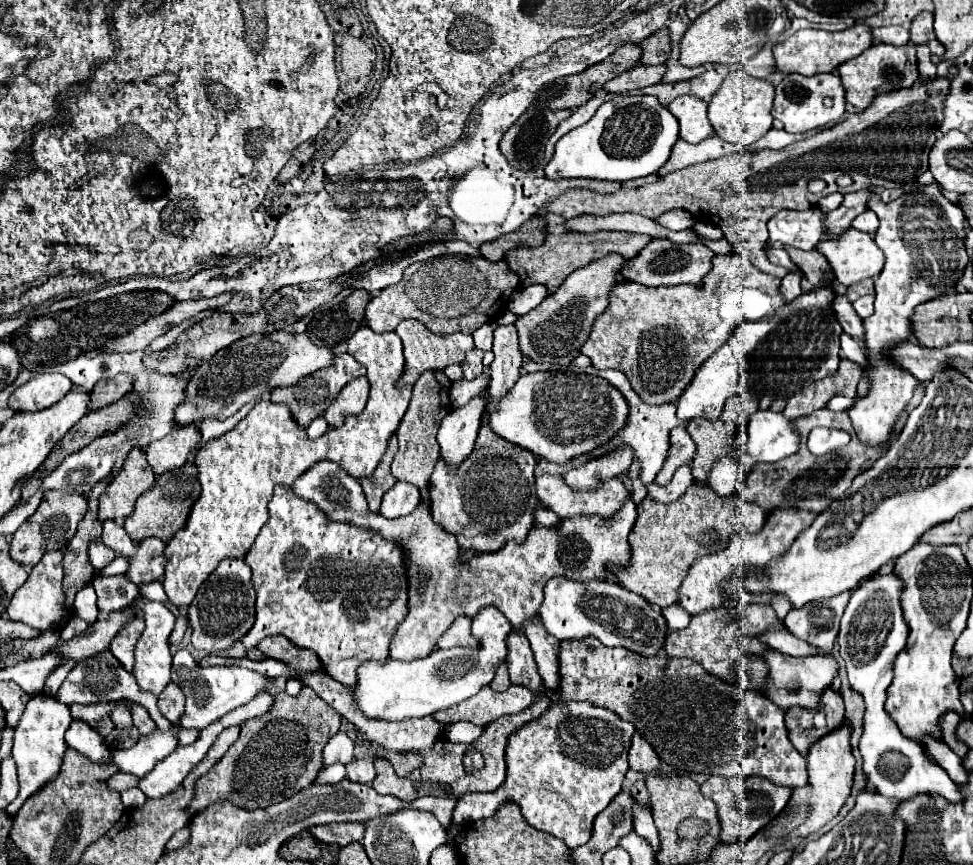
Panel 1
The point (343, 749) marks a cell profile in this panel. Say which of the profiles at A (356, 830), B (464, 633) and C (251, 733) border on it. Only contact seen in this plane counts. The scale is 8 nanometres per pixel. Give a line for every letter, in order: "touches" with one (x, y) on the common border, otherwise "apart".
A: apart
B: apart
C: touches (325, 745)

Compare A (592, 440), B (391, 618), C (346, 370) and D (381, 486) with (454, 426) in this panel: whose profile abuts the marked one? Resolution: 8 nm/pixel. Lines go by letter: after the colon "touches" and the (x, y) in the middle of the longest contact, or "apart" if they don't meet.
A: touches (482, 403)
B: apart
C: apart
D: apart

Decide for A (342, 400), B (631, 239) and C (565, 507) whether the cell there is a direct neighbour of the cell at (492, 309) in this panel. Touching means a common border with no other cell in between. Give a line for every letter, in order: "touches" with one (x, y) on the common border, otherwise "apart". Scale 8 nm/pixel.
A: apart
B: touches (512, 272)
C: apart

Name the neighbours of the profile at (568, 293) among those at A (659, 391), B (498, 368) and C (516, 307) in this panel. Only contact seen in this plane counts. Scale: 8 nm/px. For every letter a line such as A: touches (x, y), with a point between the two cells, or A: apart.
A: touches (598, 316)
B: touches (518, 340)
C: touches (536, 306)

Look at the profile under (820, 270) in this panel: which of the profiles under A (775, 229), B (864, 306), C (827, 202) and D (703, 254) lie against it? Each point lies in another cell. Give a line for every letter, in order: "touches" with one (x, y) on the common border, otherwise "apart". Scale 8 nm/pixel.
A: touches (799, 248)
B: apart
C: apart
D: apart

